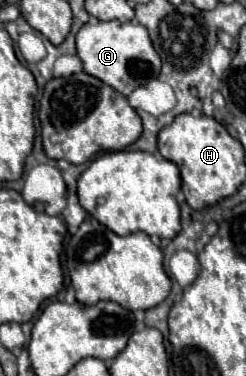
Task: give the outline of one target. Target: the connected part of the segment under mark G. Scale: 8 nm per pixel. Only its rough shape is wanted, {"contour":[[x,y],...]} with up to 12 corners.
{"contour":[[91,18],[77,32],[83,72],[123,96],[157,78],[139,22]]}

